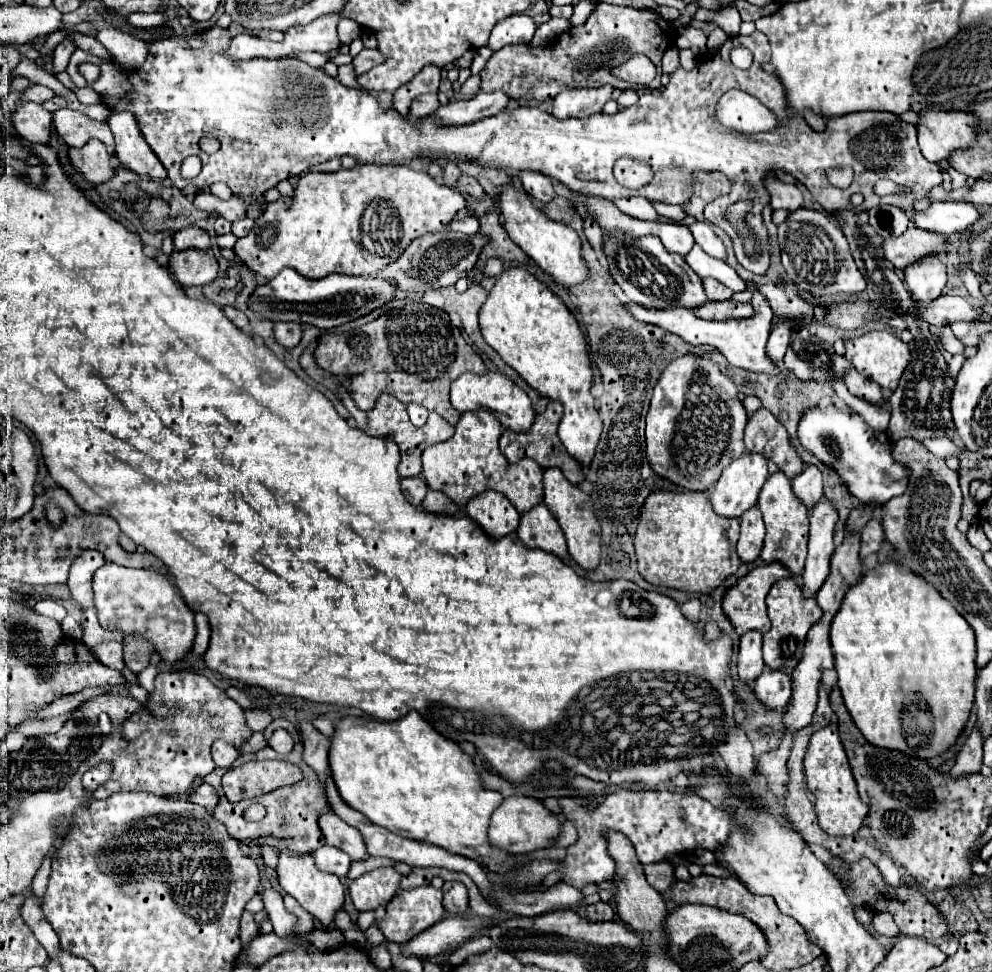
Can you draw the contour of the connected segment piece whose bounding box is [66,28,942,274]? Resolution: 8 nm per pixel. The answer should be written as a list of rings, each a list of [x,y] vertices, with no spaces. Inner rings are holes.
[[[224,28],[156,40],[148,44],[150,54],[146,62],[134,70],[106,64],[76,48],[66,70],[72,82],[78,88],[84,88],[86,78],[78,72],[80,64],[90,62],[100,68],[100,78],[88,86],[102,96],[102,102],[112,112],[134,112],[142,136],[168,170],[174,188],[182,190],[190,184],[202,190],[214,182],[224,182],[234,196],[246,202],[246,216],[252,220],[264,212],[258,204],[264,190],[274,188],[280,180],[308,172],[314,164],[342,158],[344,154],[356,158],[360,164],[428,162],[438,160],[438,156],[456,156],[478,164],[480,168],[512,168],[512,172],[536,170],[560,180],[570,190],[602,196],[606,200],[642,196],[650,202],[678,206],[686,204],[692,196],[694,172],[724,172],[730,178],[732,190],[726,196],[712,200],[704,208],[704,218],[732,236],[736,258],[746,270],[764,274],[768,270],[771,246],[762,219],[762,208],[770,202],[770,194],[764,186],[768,174],[774,174],[776,170],[792,174],[810,190],[820,208],[832,216],[840,212],[856,214],[880,204],[882,198],[872,192],[874,182],[880,178],[890,178],[914,188],[912,196],[884,198],[884,202],[894,204],[904,212],[912,210],[914,200],[924,198],[932,186],[942,184],[942,168],[928,162],[916,146],[916,126],[900,120],[896,114],[878,112],[828,118],[824,132],[814,132],[804,118],[790,118],[786,126],[780,126],[774,132],[750,136],[718,126],[718,122],[714,122],[716,100],[722,92],[732,88],[746,90],[776,114],[786,110],[782,84],[776,74],[766,74],[760,66],[770,60],[770,44],[766,34],[758,30],[750,36],[730,36],[716,52],[706,52],[698,58],[688,72],[678,66],[674,74],[670,74],[670,82],[660,96],[646,92],[636,106],[628,106],[616,114],[600,112],[586,118],[558,120],[538,108],[520,106],[510,112],[506,108],[494,116],[464,126],[444,126],[436,116],[410,120],[394,108],[382,110],[374,94],[342,86],[336,78],[324,74],[324,70],[312,68],[296,58],[254,58],[250,62],[234,62],[224,54],[228,42],[230,38],[224,34]],[[734,46],[752,52],[754,62],[748,70],[732,66],[728,54]],[[202,136],[218,138],[222,144],[220,150],[214,154],[198,150],[198,140]],[[188,154],[202,158],[202,172],[192,180],[180,180],[178,168]],[[624,156],[650,164],[654,170],[652,182],[638,190],[628,190],[616,184],[612,168],[616,160]],[[844,166],[854,170],[850,188],[840,190],[830,186],[826,170]],[[748,184],[752,188],[746,188]],[[740,192],[744,194],[740,196]],[[854,192],[864,194],[860,210],[854,210],[848,204],[848,198]],[[744,196],[754,200],[754,208],[746,214],[744,222],[752,228],[752,236],[760,244],[760,254],[756,258],[750,258],[744,252],[744,238],[725,217],[728,206],[746,200]]]

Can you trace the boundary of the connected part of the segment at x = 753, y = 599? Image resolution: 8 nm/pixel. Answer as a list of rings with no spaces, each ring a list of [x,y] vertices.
[[[770,562],[770,564],[762,564],[754,570],[750,570],[744,578],[740,578],[732,588],[726,590],[724,594],[724,600],[722,600],[722,608],[724,608],[724,614],[730,618],[730,622],[734,624],[738,636],[742,636],[744,632],[748,630],[760,630],[760,632],[766,632],[770,628],[770,620],[768,620],[768,614],[766,614],[766,594],[770,590],[770,586],[778,580],[778,578],[792,578],[790,570],[780,564],[780,562]]]

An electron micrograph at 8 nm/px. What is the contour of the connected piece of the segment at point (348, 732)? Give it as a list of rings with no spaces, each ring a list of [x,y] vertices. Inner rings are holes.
[[[414,710],[394,722],[370,720],[360,716],[344,716],[338,720],[330,738],[330,770],[338,794],[342,800],[362,812],[370,822],[388,828],[390,832],[442,846],[450,854],[460,854],[490,866],[494,872],[508,872],[516,868],[516,862],[502,850],[488,844],[486,830],[490,814],[502,804],[498,792],[488,792],[480,784],[480,776],[472,764],[472,758],[460,750],[458,744],[442,738],[432,726]]]

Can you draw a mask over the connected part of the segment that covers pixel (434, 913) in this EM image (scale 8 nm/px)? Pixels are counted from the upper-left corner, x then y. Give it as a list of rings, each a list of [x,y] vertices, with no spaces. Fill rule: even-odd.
[[[432,886],[400,890],[394,896],[394,902],[386,906],[386,916],[380,922],[380,930],[386,938],[414,938],[440,922],[444,914],[442,890]]]

